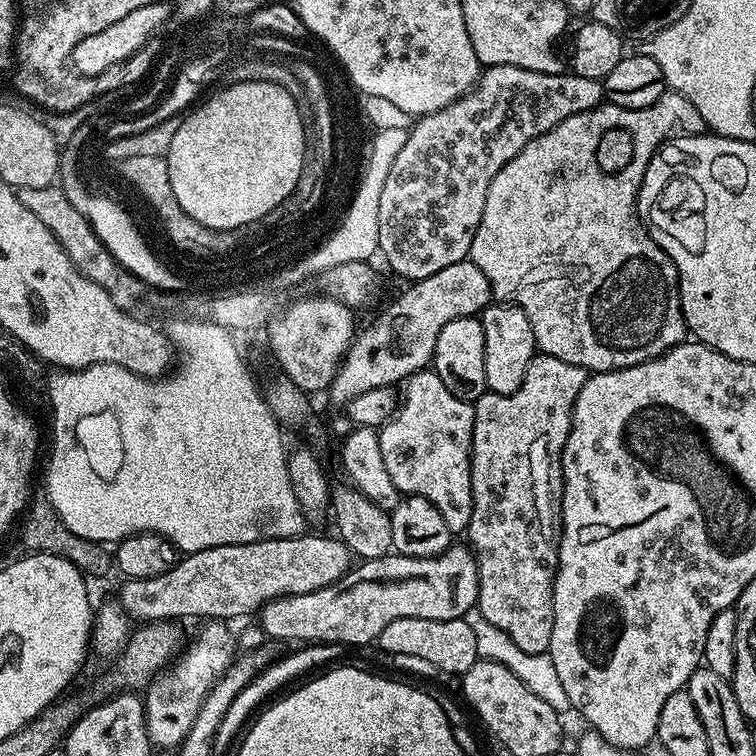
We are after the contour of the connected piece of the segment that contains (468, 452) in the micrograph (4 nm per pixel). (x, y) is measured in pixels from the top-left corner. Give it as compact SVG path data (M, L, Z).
M425 370L415 372L413 376L409 376L402 384L402 399L398 404L398 411L395 416L390 417L378 430L380 437L380 449L382 450L382 462L386 462L386 471L390 474L390 479L394 481L396 489L405 496L421 496L430 502L434 502L434 506L438 506L438 514L442 514L446 526L453 534L467 533L468 523L470 522L470 514L474 510L474 498L472 497L472 431L474 430L474 407L469 401L462 398L454 398L454 394L450 394L450 390L442 382L442 378L438 378L438 374L434 370Z

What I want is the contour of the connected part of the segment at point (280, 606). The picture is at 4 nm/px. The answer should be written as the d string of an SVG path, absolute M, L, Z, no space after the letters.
M453 543L452 547L447 548L442 554L431 556L430 558L414 558L413 556L401 556L399 554L389 554L382 557L376 557L373 560L364 560L357 563L355 567L349 570L344 577L322 590L314 590L310 594L298 594L297 596L283 596L277 600L271 600L269 604L264 605L258 613L260 619L260 628L272 640L304 640L300 642L323 642L326 644L340 644L349 646L349 644L368 644L375 641L390 626L390 622L398 622L398 618L430 618L431 620L462 620L467 614L476 608L476 599L478 598L478 568L476 566L476 554L471 547L463 543Z

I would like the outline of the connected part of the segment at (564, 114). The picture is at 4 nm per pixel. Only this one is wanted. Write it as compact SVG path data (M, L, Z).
M488 66L480 73L480 79L469 92L459 96L450 106L419 117L408 128L406 146L402 146L386 182L382 182L382 199L378 201L378 252L404 279L415 282L454 266L454 262L468 256L474 242L474 234L482 222L484 195L490 190L490 182L534 138L554 130L558 122L566 122L570 114L582 114L582 110L596 108L605 103L604 85L594 78L576 76L570 70L558 74L538 74L534 70L522 70L518 66Z

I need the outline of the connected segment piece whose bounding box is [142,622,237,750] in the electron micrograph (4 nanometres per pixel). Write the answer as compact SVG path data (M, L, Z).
M208 622L203 626L205 628L193 638L189 648L187 645L183 649L179 659L169 663L167 668L160 669L147 688L143 689L144 720L148 724L148 737L157 749L179 748L193 726L195 715L207 692L233 662L237 649L228 633L229 625L224 622Z

